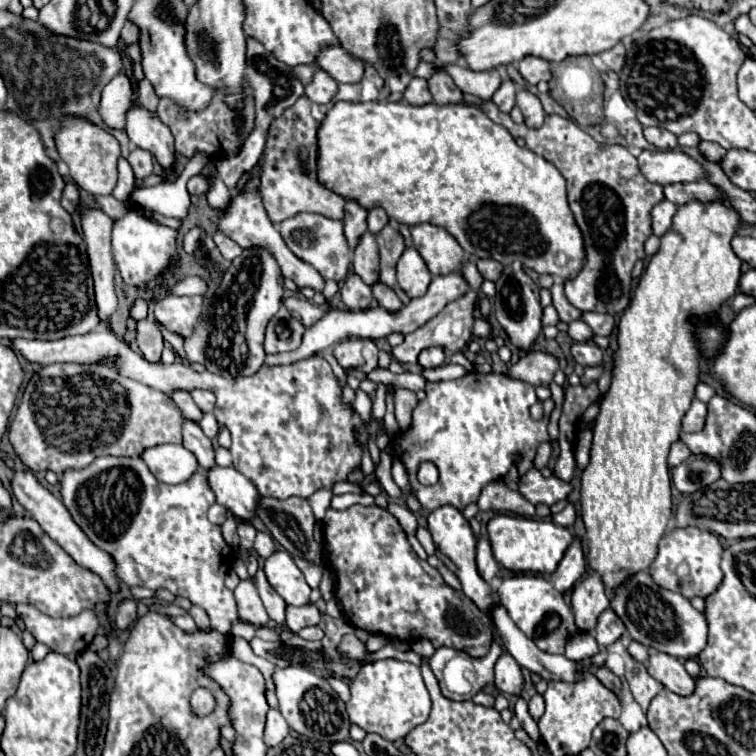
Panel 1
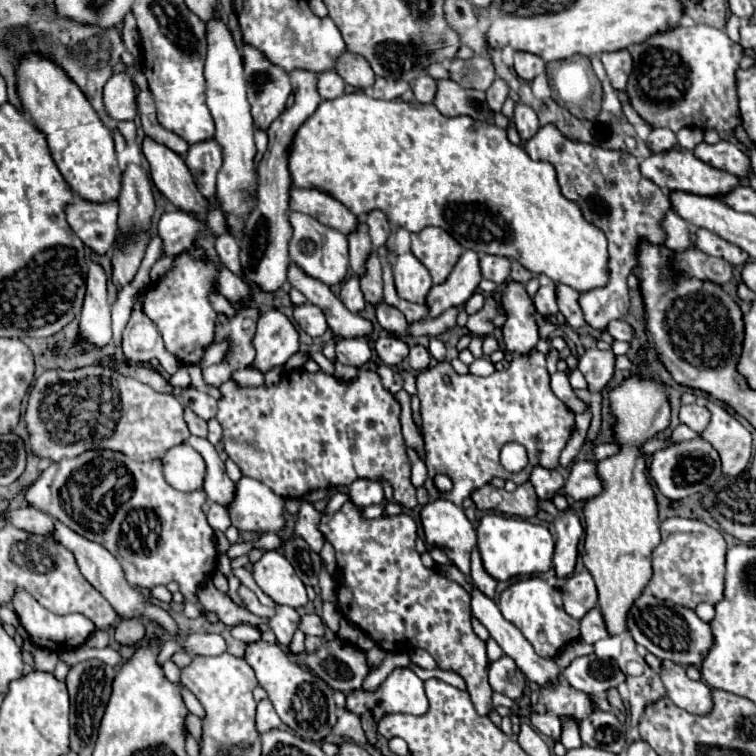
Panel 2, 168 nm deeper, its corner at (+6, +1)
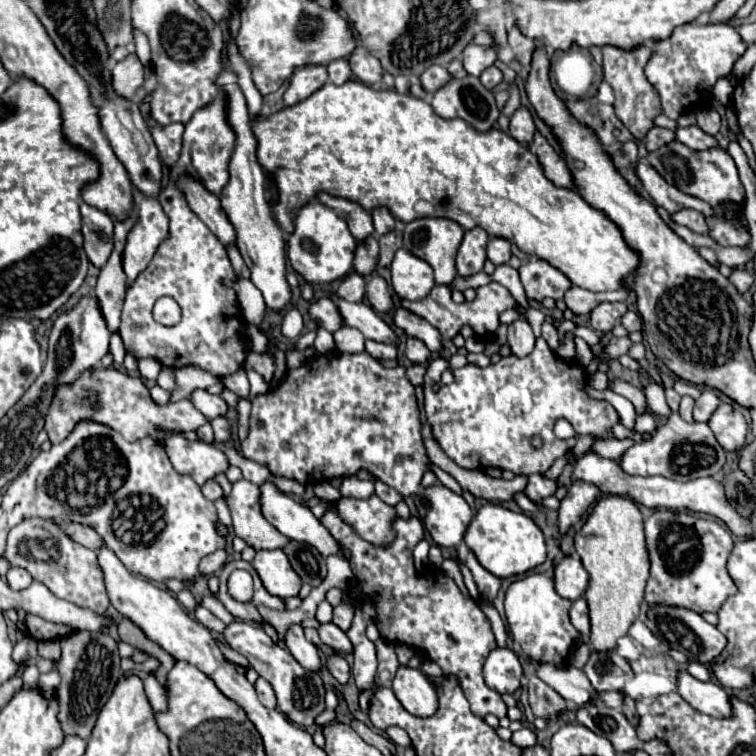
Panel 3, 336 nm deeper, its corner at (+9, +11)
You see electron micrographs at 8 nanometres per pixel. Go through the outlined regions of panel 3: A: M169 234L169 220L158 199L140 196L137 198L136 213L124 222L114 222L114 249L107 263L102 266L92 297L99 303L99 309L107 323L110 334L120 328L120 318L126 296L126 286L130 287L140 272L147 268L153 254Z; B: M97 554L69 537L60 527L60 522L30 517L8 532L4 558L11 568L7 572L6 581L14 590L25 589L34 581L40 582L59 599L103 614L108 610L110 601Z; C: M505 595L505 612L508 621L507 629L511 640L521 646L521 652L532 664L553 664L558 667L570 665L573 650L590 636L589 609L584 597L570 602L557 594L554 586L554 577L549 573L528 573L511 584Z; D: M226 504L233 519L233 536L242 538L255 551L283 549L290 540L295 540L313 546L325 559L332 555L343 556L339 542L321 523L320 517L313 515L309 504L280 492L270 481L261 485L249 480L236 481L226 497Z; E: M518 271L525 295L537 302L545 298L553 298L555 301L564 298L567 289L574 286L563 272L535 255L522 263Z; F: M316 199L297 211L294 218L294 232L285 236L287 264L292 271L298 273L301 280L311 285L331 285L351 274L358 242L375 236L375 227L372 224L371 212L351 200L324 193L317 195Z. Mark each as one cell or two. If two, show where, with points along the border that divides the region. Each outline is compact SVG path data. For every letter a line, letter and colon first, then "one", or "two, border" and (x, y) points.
A: two, border (136, 213), (136, 219), (126, 232), (120, 255), (120, 263), (126, 285)
B: two, border (11, 567), (23, 567), (33, 581)
C: two, border (571, 602), (568, 608), (568, 618), (583, 640)
D: two, border (260, 485), (258, 503), (262, 515), (290, 539)
E: one
F: two, border (317, 200), (330, 207), (346, 223), (350, 233), (358, 241)

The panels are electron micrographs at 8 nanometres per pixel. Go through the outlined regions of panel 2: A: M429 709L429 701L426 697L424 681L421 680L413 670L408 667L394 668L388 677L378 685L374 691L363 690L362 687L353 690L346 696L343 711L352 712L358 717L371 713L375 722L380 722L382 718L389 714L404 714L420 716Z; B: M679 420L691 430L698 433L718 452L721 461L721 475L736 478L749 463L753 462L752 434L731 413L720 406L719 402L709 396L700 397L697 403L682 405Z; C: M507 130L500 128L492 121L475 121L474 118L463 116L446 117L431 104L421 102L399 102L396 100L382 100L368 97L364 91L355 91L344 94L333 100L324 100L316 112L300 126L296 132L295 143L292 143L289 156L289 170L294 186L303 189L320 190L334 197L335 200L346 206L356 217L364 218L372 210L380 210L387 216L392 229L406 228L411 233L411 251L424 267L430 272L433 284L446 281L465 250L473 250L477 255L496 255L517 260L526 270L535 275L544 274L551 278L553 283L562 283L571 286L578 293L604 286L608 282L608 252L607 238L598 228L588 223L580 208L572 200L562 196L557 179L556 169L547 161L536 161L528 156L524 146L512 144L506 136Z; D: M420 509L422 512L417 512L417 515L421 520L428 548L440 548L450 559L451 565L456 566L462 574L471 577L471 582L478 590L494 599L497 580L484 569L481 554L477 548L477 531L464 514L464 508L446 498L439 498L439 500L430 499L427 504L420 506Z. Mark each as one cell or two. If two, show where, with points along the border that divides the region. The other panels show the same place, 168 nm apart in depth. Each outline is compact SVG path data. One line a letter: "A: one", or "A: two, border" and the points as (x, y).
A: one
B: two, border (697, 404), (703, 405), (710, 415), (708, 423), (699, 435)
C: two, border (411, 233), (428, 225), (436, 225), (447, 231), (465, 249)
D: two, border (476, 547), (470, 552), (470, 576)

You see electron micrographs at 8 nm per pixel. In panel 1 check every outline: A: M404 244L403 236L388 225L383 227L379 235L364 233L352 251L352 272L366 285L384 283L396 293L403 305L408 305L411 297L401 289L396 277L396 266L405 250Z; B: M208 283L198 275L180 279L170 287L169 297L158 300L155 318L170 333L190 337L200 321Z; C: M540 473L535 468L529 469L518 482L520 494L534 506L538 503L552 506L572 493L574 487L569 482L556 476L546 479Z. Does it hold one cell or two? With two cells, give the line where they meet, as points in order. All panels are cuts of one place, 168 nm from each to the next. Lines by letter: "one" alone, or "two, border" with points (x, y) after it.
A: two, border (375, 236), (379, 252), (380, 281)
B: two, border (171, 294), (200, 294), (203, 296)
C: one

